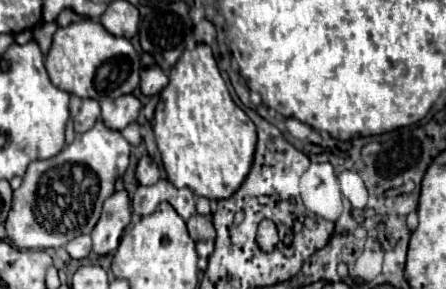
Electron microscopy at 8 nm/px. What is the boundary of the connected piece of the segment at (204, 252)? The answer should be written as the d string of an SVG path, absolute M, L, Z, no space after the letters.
M192 215L188 219L188 231L196 243L198 255L202 259L206 259L214 251L214 241L216 241L216 231L214 231L212 219L204 217L204 215Z

